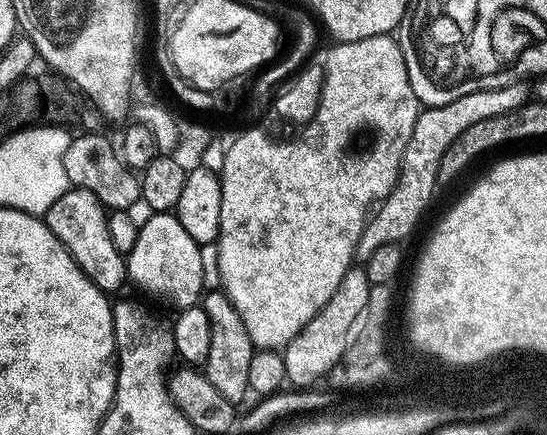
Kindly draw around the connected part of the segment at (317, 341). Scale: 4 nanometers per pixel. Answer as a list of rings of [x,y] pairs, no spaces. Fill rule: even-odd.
[[[352,266],[346,277],[342,277],[338,289],[334,289],[330,301],[326,301],[326,305],[322,305],[322,309],[318,309],[318,313],[314,313],[314,317],[310,317],[304,328],[282,349],[286,361],[286,377],[293,388],[315,388],[338,365],[346,349],[350,324],[369,300],[372,285],[363,266]]]

